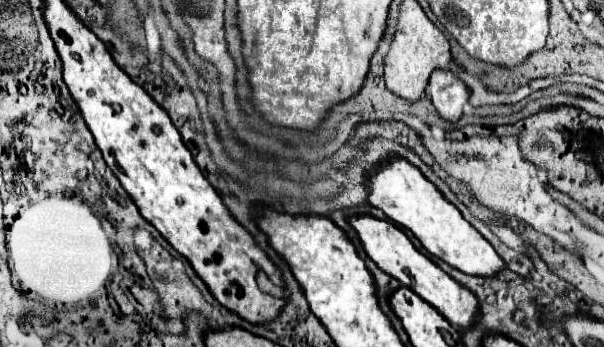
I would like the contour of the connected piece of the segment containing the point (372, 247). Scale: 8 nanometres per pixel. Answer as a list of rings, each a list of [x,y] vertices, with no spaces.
[[[352,217],[350,219],[352,227],[356,229],[364,251],[368,253],[368,257],[390,277],[398,279],[402,285],[410,287],[414,293],[418,293],[424,301],[428,301],[434,309],[438,309],[450,323],[458,325],[460,329],[472,329],[476,317],[478,317],[478,299],[476,295],[466,289],[464,285],[460,285],[458,281],[454,281],[448,273],[444,273],[436,263],[432,263],[426,255],[422,255],[412,241],[394,225],[388,221],[380,221],[374,217]]]

